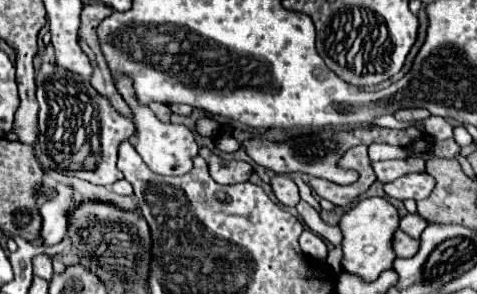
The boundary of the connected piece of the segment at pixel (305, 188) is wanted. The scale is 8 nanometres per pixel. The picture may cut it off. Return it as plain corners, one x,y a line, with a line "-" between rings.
300,175
293,178
294,182
299,186
300,198
308,202
319,214
322,209
318,201
313,197
312,190
309,185
306,185

